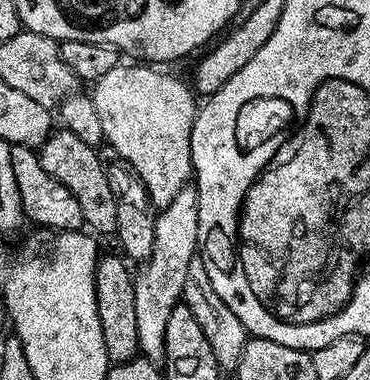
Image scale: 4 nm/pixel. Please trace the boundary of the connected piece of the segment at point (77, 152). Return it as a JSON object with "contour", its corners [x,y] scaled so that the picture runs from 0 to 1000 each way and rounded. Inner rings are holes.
{"contour":[[[154,342],[124,363],[122,376],[105,392],[105,408],[116,447],[127,447],[127,458],[138,458],[138,468],[170,479],[170,489],[181,489],[181,500],[192,500],[192,511],[203,511],[203,524],[224,553],[232,592],[254,613],[295,611],[295,616],[305,616],[314,613],[316,516],[303,505],[297,482],[278,458],[276,429],[262,397],[262,389],[235,384],[235,374],[224,374],[224,363],[203,363],[203,353]]]}

